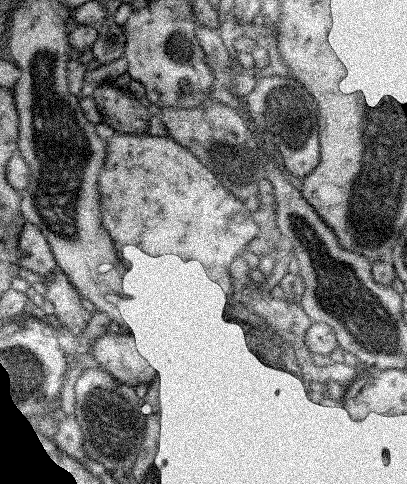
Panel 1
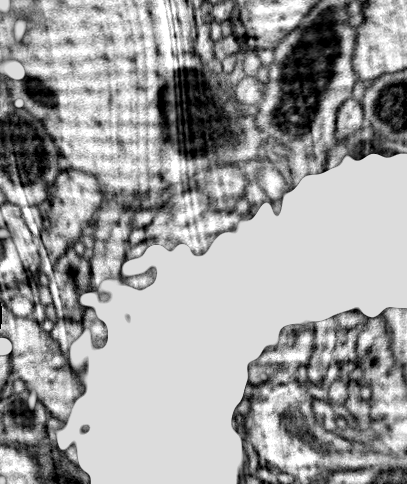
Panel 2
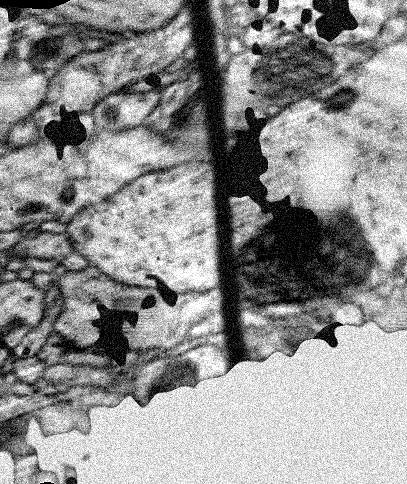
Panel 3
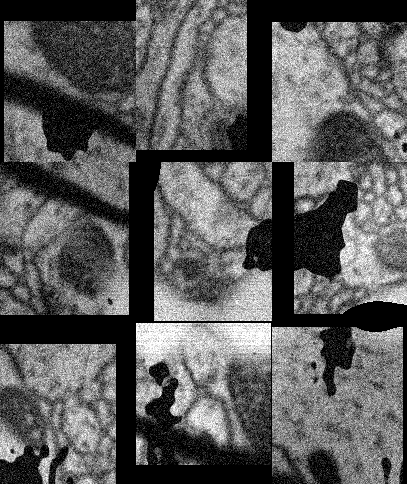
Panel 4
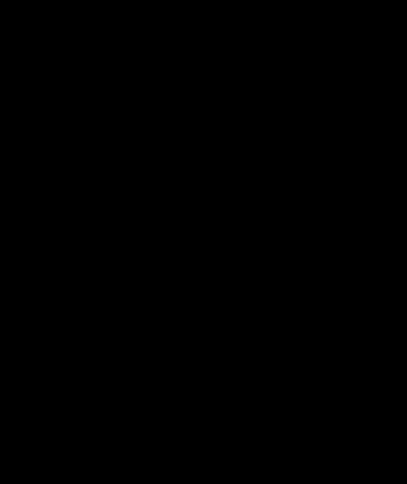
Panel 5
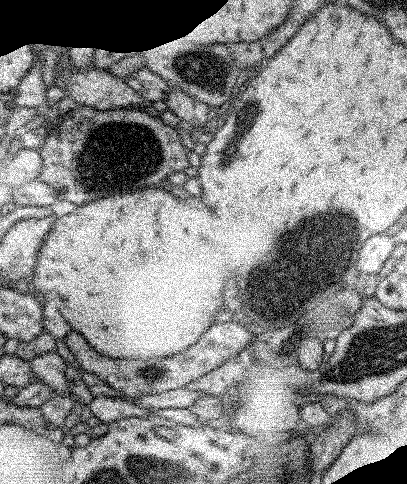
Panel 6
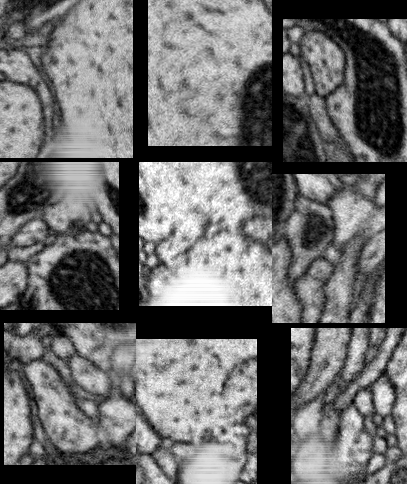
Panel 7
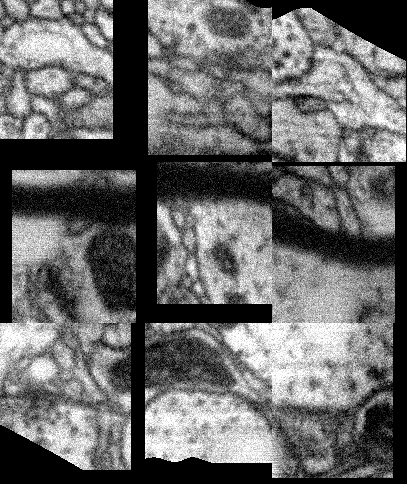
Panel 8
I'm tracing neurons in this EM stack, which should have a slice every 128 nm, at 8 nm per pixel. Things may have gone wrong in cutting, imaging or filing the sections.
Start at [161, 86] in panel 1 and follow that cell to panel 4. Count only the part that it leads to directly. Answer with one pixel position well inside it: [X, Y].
[399, 251]

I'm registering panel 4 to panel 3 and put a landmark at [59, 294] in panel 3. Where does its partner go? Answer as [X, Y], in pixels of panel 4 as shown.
[309, 189]

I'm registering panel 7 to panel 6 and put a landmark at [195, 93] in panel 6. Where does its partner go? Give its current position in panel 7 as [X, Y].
[48, 191]

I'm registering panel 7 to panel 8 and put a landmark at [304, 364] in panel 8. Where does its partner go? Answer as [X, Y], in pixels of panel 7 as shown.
[106, 68]

